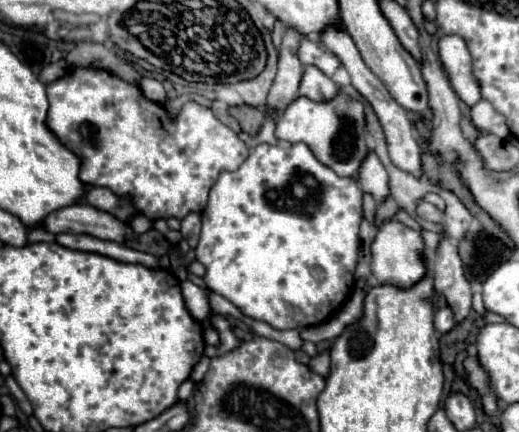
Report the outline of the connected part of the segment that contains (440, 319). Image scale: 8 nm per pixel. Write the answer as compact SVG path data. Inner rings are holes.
M443 306L437 310L435 314L435 328L439 334L447 334L449 330L455 328L455 320L453 320L453 312L449 306Z

